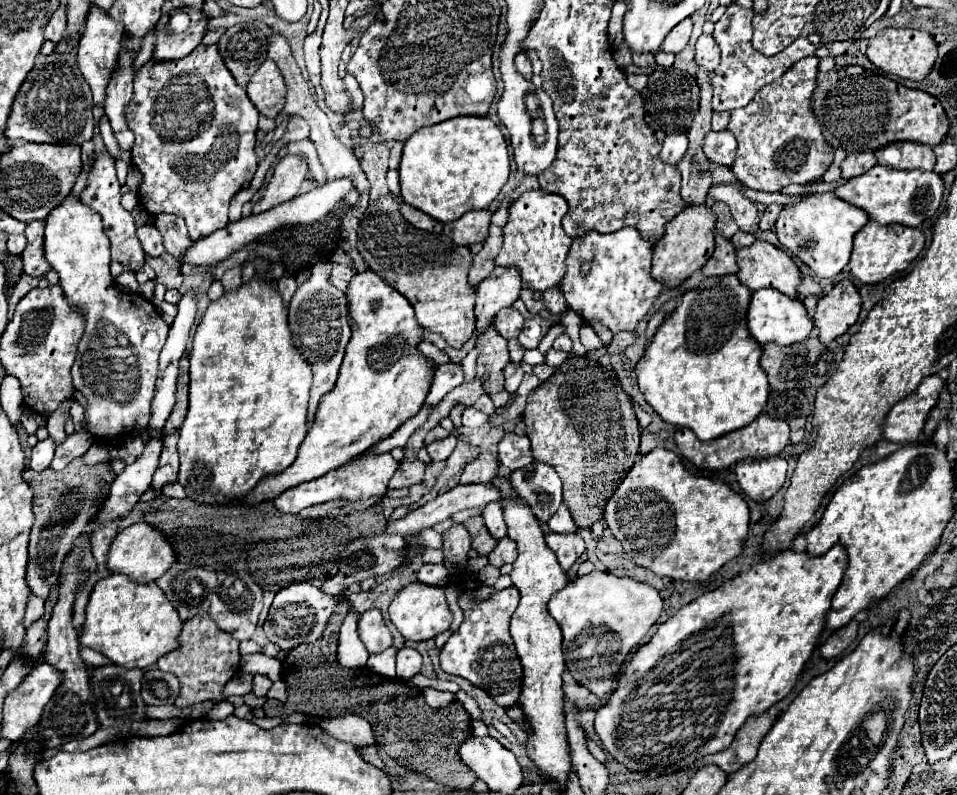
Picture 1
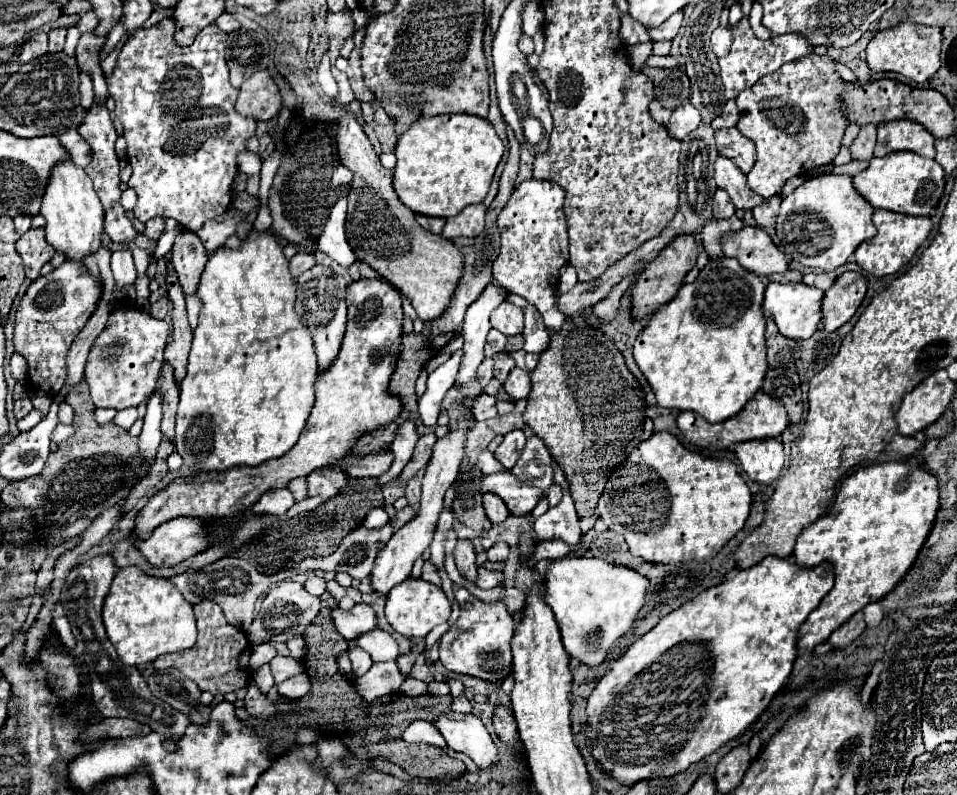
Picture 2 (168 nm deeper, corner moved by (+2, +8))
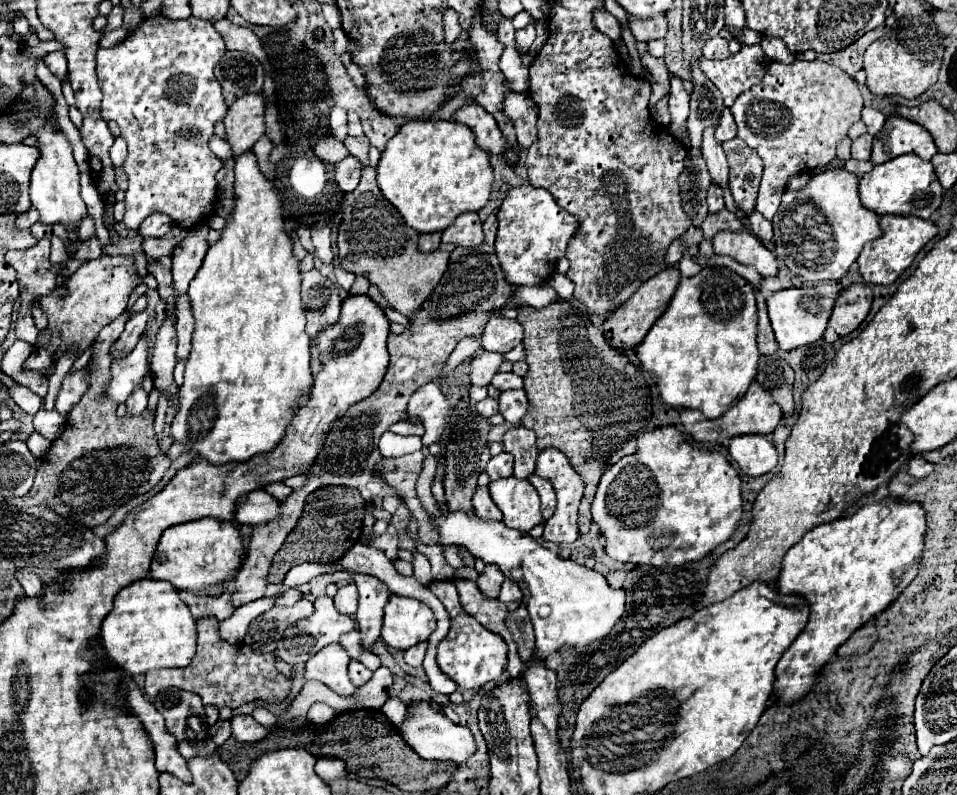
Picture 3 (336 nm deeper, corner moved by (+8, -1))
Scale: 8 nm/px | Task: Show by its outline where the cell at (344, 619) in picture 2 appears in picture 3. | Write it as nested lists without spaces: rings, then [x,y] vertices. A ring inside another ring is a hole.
[[[320,596],[316,602],[314,602],[314,612],[312,616],[304,618],[304,620],[298,620],[298,624],[292,624],[286,628],[282,640],[278,640],[278,646],[276,646],[276,652],[278,652],[278,658],[284,660],[284,662],[290,662],[290,664],[306,664],[310,656],[314,656],[318,650],[322,650],[324,646],[332,644],[332,642],[338,642],[342,634],[346,632],[352,632],[354,630],[354,622],[350,616],[344,616],[344,614],[338,614],[338,610],[334,608],[334,602],[330,596]]]

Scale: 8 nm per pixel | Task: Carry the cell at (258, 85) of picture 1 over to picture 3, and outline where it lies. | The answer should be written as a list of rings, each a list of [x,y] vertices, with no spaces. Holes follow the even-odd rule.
[[[244,94],[238,98],[224,116],[224,128],[226,142],[230,144],[234,158],[250,150],[254,142],[266,132],[262,94]]]

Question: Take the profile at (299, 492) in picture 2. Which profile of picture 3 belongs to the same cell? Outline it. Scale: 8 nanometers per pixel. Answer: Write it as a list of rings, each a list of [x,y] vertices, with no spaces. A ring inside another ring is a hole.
[[[278,482],[278,484],[274,484],[274,486],[268,486],[268,488],[262,488],[262,490],[268,492],[270,496],[274,496],[274,498],[280,500],[280,502],[282,502],[290,492],[292,492],[292,488],[288,488],[288,486],[282,484],[282,482]]]

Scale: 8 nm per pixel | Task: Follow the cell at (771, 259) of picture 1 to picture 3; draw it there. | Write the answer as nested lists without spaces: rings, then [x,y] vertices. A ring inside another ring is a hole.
[[[748,230],[718,232],[712,238],[712,246],[716,254],[724,254],[740,264],[754,266],[760,272],[760,276],[776,276],[778,272],[774,254]]]

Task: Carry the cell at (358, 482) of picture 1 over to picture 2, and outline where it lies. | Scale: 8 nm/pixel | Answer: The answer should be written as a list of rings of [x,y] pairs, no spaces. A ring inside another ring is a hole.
[[[276,489],[268,491],[258,499],[258,503],[252,505],[252,511],[256,513],[270,513],[270,515],[284,515],[294,505],[294,495],[290,489]]]

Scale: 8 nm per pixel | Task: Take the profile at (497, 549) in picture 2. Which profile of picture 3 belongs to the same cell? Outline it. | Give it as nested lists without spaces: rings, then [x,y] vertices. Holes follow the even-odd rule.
[[[486,566],[484,574],[476,580],[484,598],[498,598],[502,582],[504,582],[504,574],[496,566]]]

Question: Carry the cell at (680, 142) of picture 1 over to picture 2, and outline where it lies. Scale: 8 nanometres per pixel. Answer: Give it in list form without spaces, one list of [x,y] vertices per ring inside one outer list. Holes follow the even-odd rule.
[[[688,101],[682,103],[672,111],[670,123],[668,123],[668,133],[672,139],[684,139],[690,131],[694,131],[700,125],[700,113],[698,109]]]

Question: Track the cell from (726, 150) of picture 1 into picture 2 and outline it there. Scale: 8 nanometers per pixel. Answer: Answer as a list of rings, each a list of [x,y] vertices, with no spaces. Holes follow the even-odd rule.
[[[736,127],[732,129],[718,129],[716,131],[716,147],[720,155],[730,157],[742,173],[748,173],[754,165],[754,143],[744,137]]]

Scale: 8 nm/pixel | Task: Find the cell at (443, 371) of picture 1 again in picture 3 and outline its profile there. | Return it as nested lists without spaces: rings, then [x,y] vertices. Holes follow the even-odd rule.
[[[387,431],[380,438],[382,456],[402,456],[410,452],[418,452],[422,448],[422,440],[418,436],[399,436]]]

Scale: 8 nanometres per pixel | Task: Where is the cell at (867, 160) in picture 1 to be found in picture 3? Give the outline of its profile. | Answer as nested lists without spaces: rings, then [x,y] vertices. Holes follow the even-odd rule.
[[[862,134],[852,142],[852,158],[870,160],[870,152],[872,152],[872,136],[870,134]]]

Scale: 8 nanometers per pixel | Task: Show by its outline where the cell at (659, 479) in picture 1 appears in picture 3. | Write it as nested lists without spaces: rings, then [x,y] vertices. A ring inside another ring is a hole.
[[[662,426],[662,428],[654,428],[650,432],[646,432],[644,436],[638,438],[638,450],[630,456],[624,456],[620,462],[616,462],[614,466],[610,466],[608,470],[604,470],[600,484],[596,488],[596,498],[592,502],[592,520],[598,524],[602,536],[606,538],[606,554],[612,560],[618,562],[632,562],[632,564],[652,564],[652,566],[680,566],[686,562],[694,562],[694,560],[702,560],[714,546],[726,542],[732,532],[736,530],[736,524],[742,516],[742,482],[738,478],[738,472],[730,466],[730,462],[720,454],[720,452],[712,452],[712,450],[702,450],[702,448],[694,448],[684,436],[682,432],[678,432],[674,426]]]

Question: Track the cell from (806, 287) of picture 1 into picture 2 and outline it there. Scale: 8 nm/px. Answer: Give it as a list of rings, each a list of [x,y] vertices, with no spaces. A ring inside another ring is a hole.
[[[788,269],[786,273],[782,273],[782,275],[770,275],[768,279],[770,281],[782,281],[782,283],[796,283],[796,281],[802,281],[802,273]]]

